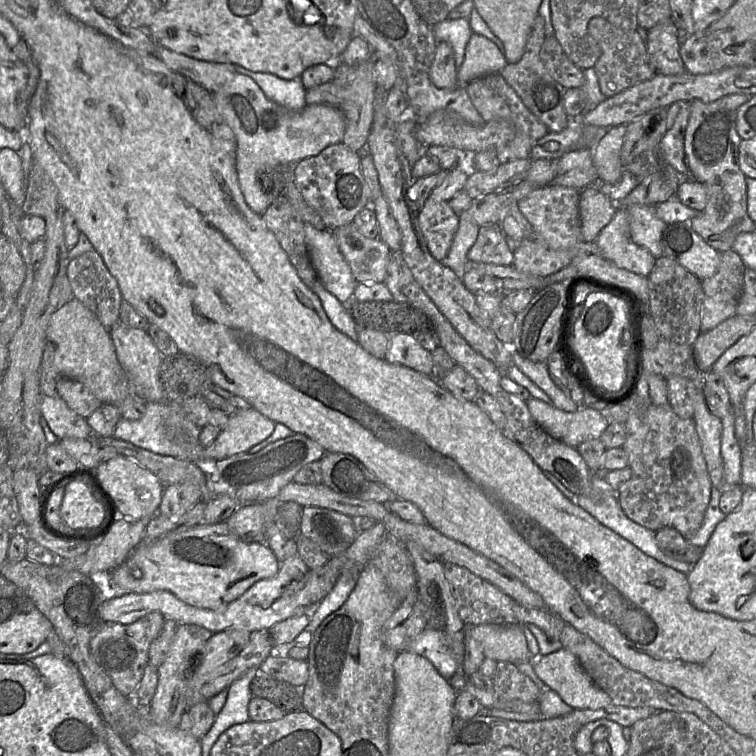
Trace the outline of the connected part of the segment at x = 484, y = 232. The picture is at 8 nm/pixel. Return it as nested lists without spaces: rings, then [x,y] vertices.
[[[497,224],[479,227],[477,239],[468,252],[468,260],[475,263],[512,266],[513,252]]]

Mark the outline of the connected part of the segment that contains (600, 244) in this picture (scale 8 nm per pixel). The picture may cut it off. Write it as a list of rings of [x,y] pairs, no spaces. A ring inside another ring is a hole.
[[[617,207],[611,221],[599,232],[594,240],[599,253],[606,259],[612,261],[618,267],[626,269],[635,274],[647,277],[655,263],[651,253],[636,245],[630,237],[629,216],[627,208]]]

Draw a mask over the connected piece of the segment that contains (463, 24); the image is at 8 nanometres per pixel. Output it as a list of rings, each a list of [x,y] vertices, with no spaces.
[[[468,18],[445,19],[433,26],[436,43],[446,42],[453,51],[456,70],[461,66],[472,30]]]

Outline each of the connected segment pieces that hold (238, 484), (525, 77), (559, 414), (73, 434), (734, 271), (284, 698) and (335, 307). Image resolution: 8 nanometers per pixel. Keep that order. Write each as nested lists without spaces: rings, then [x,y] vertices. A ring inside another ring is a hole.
[[[303,434],[269,443],[256,453],[240,453],[215,461],[199,460],[197,465],[207,473],[207,497],[229,496],[241,505],[275,499],[281,489],[293,482],[296,473],[306,464],[319,461],[326,453],[316,441]]]
[[[538,15],[533,23],[521,59],[517,63],[507,63],[499,74],[515,91],[523,105],[546,126],[547,130],[558,133],[568,126],[568,118],[563,108],[565,88],[550,76],[542,63],[540,49],[544,39],[544,24],[541,16]]]
[[[532,397],[526,404],[534,421],[542,429],[571,447],[577,447],[587,440],[600,439],[610,423],[601,411],[587,407],[579,407],[576,412],[566,412]]]
[[[40,375],[40,391],[42,395],[42,401],[41,401],[41,414],[42,417],[45,419],[48,427],[54,432],[54,434],[57,436],[58,439],[61,438],[78,438],[78,439],[94,439],[97,438],[94,431],[90,427],[90,425],[87,422],[87,418],[84,418],[74,412],[72,409],[70,409],[67,404],[59,397],[59,396],[51,396],[47,393],[45,393],[41,388],[41,375]]]
[[[734,251],[720,253],[715,274],[701,281],[704,298],[700,331],[708,332],[736,315],[736,308],[744,289],[746,266]]]
[[[259,670],[251,681],[251,692],[253,696],[272,702],[286,713],[303,710],[303,687],[291,685]]]
[[[316,281],[311,290],[320,299],[323,310],[331,324],[352,340],[357,341],[358,333],[356,324],[344,304],[329,293],[320,281]]]

